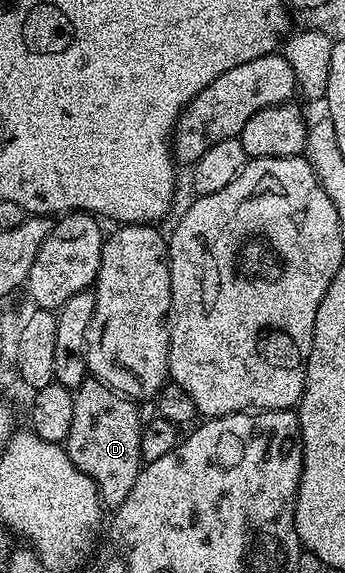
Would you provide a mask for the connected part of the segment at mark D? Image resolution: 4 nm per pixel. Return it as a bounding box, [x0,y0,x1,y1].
[63,379,140,506]

